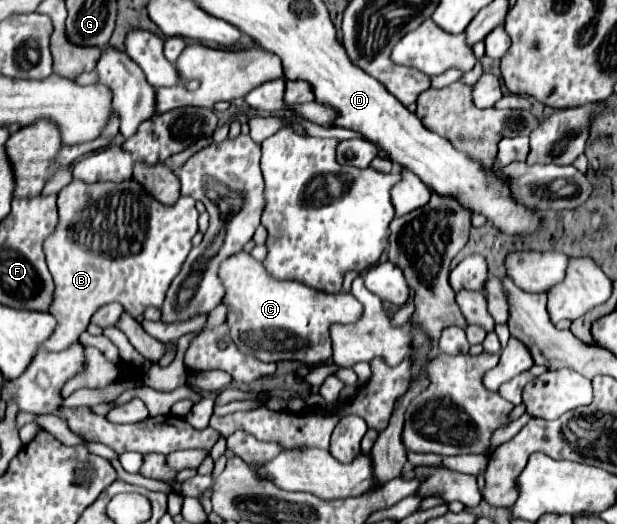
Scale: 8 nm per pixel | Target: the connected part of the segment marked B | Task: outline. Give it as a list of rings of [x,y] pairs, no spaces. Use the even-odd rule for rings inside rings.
[[[71,181],[59,193],[57,207],[59,225],[55,233],[45,241],[45,255],[55,281],[55,295],[49,313],[59,321],[59,325],[51,339],[45,341],[43,349],[69,349],[69,345],[79,341],[79,335],[87,329],[93,313],[105,303],[119,301],[135,319],[141,319],[147,307],[163,305],[171,281],[179,275],[179,269],[183,267],[183,261],[193,247],[191,239],[197,233],[199,219],[195,199],[181,197],[173,207],[165,207],[149,197],[149,193],[145,193],[145,189],[137,181],[95,185]],[[111,197],[117,199],[117,203],[111,207],[115,209],[115,213],[121,211],[117,215],[119,219],[125,219],[125,223],[109,223],[107,217],[101,217],[101,211],[97,211],[99,203],[103,203],[105,199],[113,201]],[[137,237],[143,237],[141,251],[137,255],[117,255],[111,247],[109,251],[103,249],[105,245],[129,245],[129,241]]]

